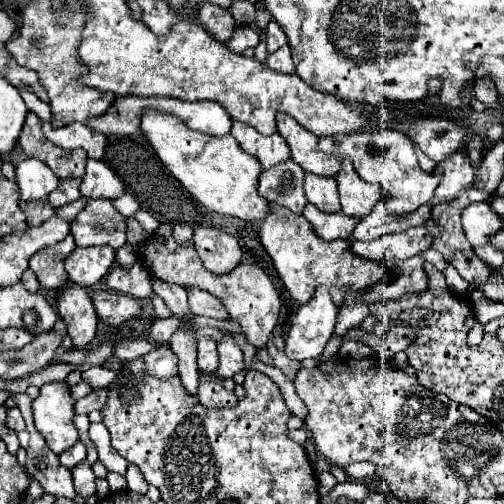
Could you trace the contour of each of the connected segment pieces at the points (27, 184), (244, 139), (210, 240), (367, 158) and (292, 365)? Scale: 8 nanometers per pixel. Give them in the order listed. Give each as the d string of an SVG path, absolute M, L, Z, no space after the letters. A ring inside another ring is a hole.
M26 158L16 164L16 184L20 188L20 198L24 202L42 200L58 186L54 172L36 158Z
M234 122L230 134L236 138L236 142L240 144L240 148L244 152L248 152L250 156L260 160L262 168L276 166L290 158L290 148L278 132L274 132L272 136L262 136L250 124Z
M206 224L194 226L194 246L202 264L214 274L228 274L242 258L240 244L234 236Z
M398 130L348 134L342 138L322 136L318 140L318 146L322 152L334 154L334 156L350 156L350 160L362 180L382 186L382 200L384 200L388 212L392 212L392 214L414 212L418 206L422 206L434 198L434 190L440 184L440 176L428 174L418 166L410 138L406 138Z
M270 338L270 342L266 344L266 350L268 350L268 354L272 356L274 366L278 366L282 372L286 372L286 376L290 376L290 380L294 380L294 376L296 376L296 368L298 368L298 362L296 362L296 360L290 360L284 352L278 352L276 346L274 346L274 342L272 342L272 338Z

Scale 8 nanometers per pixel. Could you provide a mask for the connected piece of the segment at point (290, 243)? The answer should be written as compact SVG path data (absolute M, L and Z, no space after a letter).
M270 204L270 212L262 220L258 228L258 236L264 250L272 258L280 280L284 282L286 290L298 304L308 302L316 286L328 286L332 300L340 306L346 294L358 294L368 284L388 280L388 270L378 262L356 258L356 254L348 250L348 240L328 242L324 238L318 238L303 215L298 217L290 210L286 211L276 204Z

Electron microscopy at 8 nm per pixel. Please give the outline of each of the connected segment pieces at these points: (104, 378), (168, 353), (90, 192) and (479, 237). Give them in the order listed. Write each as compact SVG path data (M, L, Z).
M92 366L92 368L88 368L88 370L82 370L80 374L82 374L82 380L92 386L92 390L106 388L106 386L112 382L112 378L116 376L114 370L106 370L106 368L102 368L102 366Z
M160 346L144 356L146 368L156 378L172 378L176 376L176 354L170 348Z
M88 158L86 174L82 176L82 184L80 184L80 192L82 196L88 196L88 198L112 200L112 198L122 196L124 184L102 160Z
M474 202L462 212L462 228L472 246L482 246L490 234L502 228L502 224L498 214L492 212L486 202Z

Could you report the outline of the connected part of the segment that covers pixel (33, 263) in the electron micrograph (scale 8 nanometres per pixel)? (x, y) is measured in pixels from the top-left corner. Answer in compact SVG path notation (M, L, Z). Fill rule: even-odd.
M68 234L68 238L64 238L62 242L50 246L50 248L44 248L30 258L30 268L34 270L38 282L44 290L58 290L60 286L64 286L68 282L68 274L64 270L64 258L74 248L76 248L74 238Z

